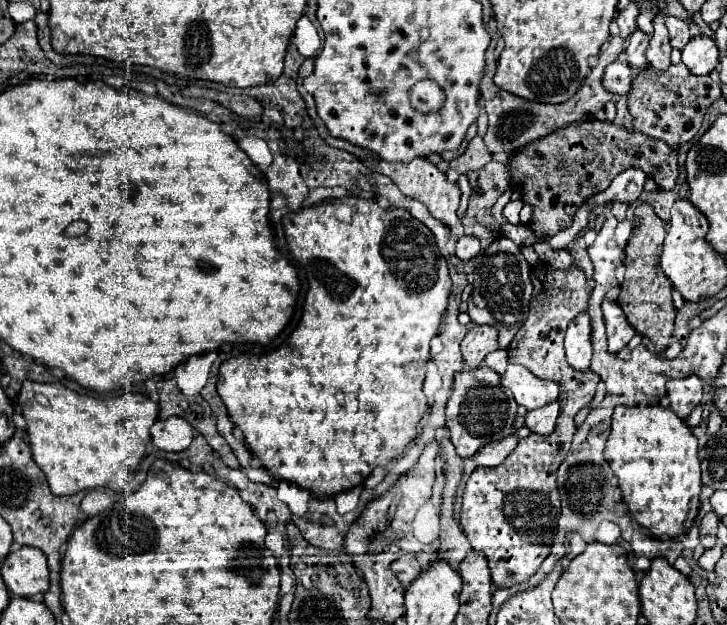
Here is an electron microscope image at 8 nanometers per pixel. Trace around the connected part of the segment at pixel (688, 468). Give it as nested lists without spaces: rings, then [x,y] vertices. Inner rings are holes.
[[[661,405],[649,407],[615,407],[613,427],[605,447],[605,459],[609,461],[613,473],[617,475],[619,489],[623,493],[623,501],[629,509],[629,515],[649,531],[653,539],[675,539],[685,535],[699,509],[699,493],[701,493],[701,467],[697,455],[697,437],[687,427],[683,419],[679,419],[671,409],[663,409]]]

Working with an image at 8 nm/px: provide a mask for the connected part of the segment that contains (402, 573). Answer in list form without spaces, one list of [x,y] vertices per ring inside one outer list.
[[[401,555],[393,565],[391,571],[397,575],[397,579],[401,581],[401,585],[407,589],[417,575],[421,575],[423,567],[419,565],[419,561],[415,559],[415,555]]]

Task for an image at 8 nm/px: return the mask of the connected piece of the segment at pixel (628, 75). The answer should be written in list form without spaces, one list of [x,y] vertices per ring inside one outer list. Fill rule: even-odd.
[[[613,61],[605,69],[605,79],[603,85],[607,91],[617,93],[617,95],[627,95],[631,89],[631,81],[635,77],[635,71],[627,61]]]

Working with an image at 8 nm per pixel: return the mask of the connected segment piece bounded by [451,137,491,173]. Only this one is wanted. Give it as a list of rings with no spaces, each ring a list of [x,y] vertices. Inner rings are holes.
[[[475,137],[473,141],[469,141],[467,151],[451,161],[451,169],[455,169],[457,173],[467,173],[469,169],[481,169],[487,161],[491,161],[491,153],[483,145],[483,139]]]

